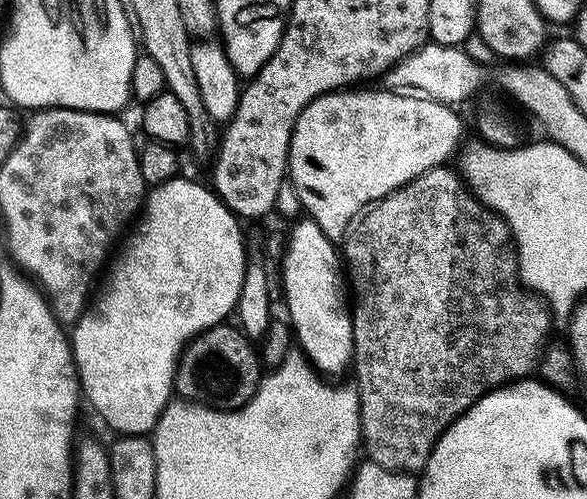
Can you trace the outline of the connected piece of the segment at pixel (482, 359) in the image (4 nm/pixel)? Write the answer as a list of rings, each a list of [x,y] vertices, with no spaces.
[[[441,165],[434,167],[432,170],[422,173],[418,177],[414,177],[414,181],[410,181],[406,185],[402,185],[397,191],[392,191],[385,199],[380,199],[377,203],[372,204],[353,222],[348,228],[347,235],[342,240],[342,259],[346,264],[346,279],[350,284],[350,310],[352,312],[352,362],[351,366],[356,367],[356,380],[354,386],[358,397],[360,398],[360,438],[362,440],[363,450],[368,450],[367,458],[373,463],[382,465],[382,469],[390,469],[391,471],[403,471],[405,473],[423,472],[425,465],[428,463],[430,453],[434,449],[434,445],[442,437],[442,433],[446,428],[459,417],[463,411],[469,411],[483,395],[487,395],[489,391],[496,390],[497,387],[505,386],[513,381],[523,380],[525,377],[531,376],[537,370],[538,364],[543,356],[544,348],[550,342],[548,334],[552,331],[552,323],[554,324],[554,316],[548,309],[548,304],[540,298],[539,295],[527,290],[523,283],[520,282],[520,265],[516,257],[516,245],[512,237],[512,230],[505,223],[504,218],[497,215],[495,211],[491,211],[486,204],[480,202],[475,195],[472,194],[467,183],[455,170],[451,171],[451,166]]]

